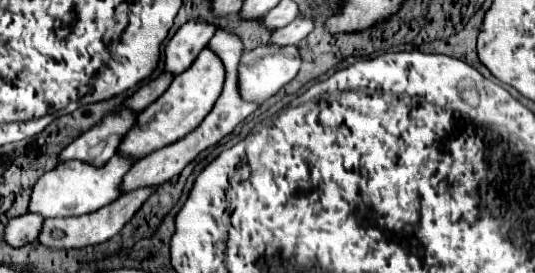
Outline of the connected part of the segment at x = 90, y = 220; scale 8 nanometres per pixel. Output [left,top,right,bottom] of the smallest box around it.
[39,187,155,249]

